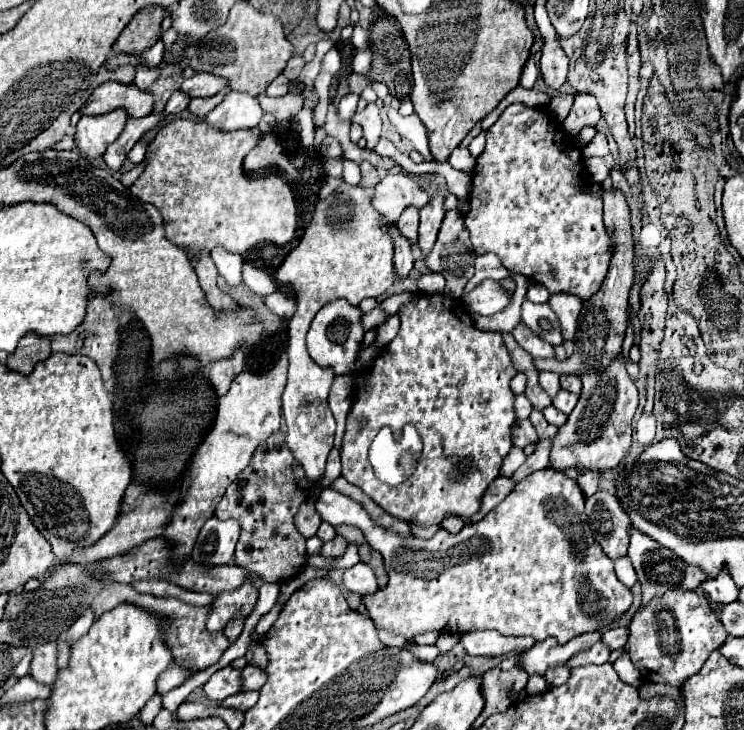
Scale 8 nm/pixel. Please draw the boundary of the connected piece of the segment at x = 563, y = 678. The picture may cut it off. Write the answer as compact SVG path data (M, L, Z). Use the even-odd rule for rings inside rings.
M559 665L559 667L549 669L549 673L545 673L545 677L551 677L549 683L553 683L553 685L563 685L569 679L569 671L571 671L569 665Z

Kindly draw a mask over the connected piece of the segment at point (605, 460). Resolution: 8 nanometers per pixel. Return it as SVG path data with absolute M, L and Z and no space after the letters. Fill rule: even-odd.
M619 353L605 369L597 369L597 373L583 373L581 381L581 397L567 423L553 439L549 467L557 471L565 471L569 467L597 471L611 469L619 465L631 447L631 419L635 415L639 397L635 383L627 375L625 355Z

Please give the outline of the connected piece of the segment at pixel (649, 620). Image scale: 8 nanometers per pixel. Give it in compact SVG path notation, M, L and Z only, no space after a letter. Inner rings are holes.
M669 589L661 597L653 597L645 607L639 607L629 631L629 655L641 675L651 683L669 683L677 687L695 675L711 651L719 649L727 639L725 627L711 609L709 599L685 589Z

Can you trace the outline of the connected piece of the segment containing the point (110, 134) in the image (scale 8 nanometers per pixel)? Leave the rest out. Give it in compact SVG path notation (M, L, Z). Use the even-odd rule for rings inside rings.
M115 109L105 115L83 115L75 125L75 147L85 159L103 157L105 149L121 135L127 123L123 109Z

